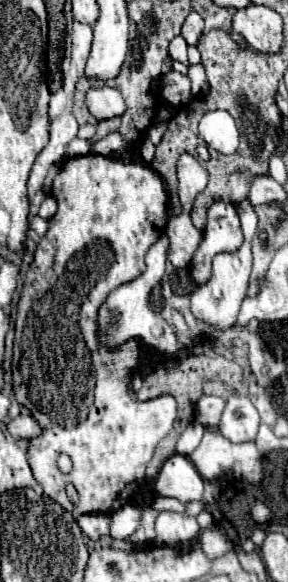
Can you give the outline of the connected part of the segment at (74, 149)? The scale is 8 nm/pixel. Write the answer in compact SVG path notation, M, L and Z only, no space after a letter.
M74 138L74 140L70 142L70 146L68 146L68 154L70 154L70 156L86 156L86 154L90 152L90 146L92 146L92 142Z

